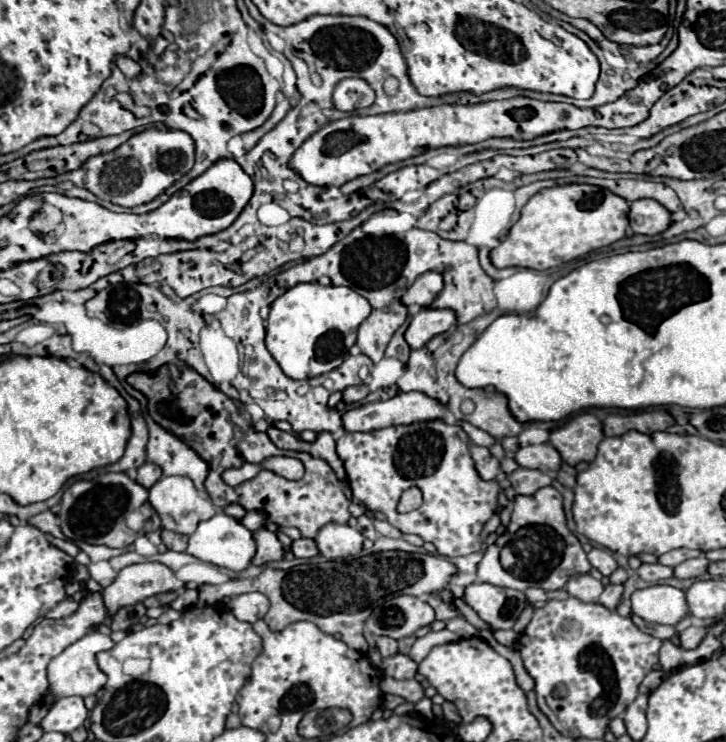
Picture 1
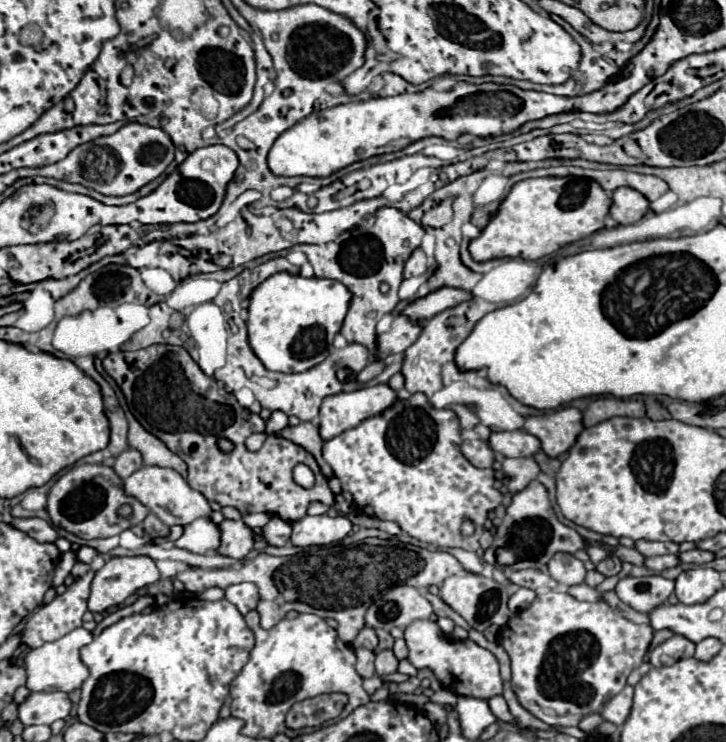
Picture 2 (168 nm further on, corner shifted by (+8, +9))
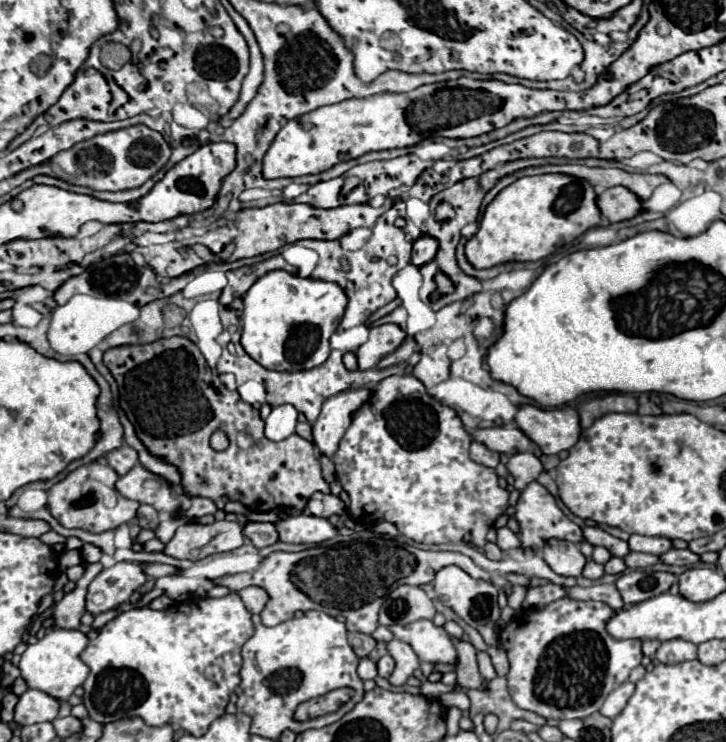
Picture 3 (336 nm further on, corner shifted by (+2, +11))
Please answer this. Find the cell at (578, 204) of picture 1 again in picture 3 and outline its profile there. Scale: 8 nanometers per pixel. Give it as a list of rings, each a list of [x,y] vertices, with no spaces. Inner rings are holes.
[[[567,174],[527,176],[503,188],[485,208],[479,232],[465,244],[465,256],[475,268],[541,260],[599,224],[601,210],[597,208],[597,194],[587,180]]]

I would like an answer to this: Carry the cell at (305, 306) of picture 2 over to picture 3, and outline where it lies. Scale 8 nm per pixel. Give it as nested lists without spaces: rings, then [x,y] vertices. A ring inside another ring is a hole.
[[[285,270],[267,272],[259,278],[243,296],[243,336],[241,344],[245,352],[257,360],[267,370],[309,370],[321,366],[329,358],[329,338],[337,330],[341,316],[345,314],[345,304],[349,298],[339,284],[315,280],[315,278],[299,278]]]

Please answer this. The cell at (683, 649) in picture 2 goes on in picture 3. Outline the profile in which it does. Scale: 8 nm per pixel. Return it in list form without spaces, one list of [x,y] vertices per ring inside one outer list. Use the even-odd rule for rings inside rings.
[[[681,638],[667,640],[659,646],[659,650],[655,652],[655,658],[663,664],[677,664],[677,662],[685,662],[685,660],[695,660],[697,646],[693,642],[681,640]]]

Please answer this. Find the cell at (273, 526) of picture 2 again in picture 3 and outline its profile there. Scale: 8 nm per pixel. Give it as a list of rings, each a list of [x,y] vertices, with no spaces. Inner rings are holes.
[[[249,522],[245,526],[245,536],[253,542],[255,548],[265,548],[279,540],[277,526],[273,522]]]

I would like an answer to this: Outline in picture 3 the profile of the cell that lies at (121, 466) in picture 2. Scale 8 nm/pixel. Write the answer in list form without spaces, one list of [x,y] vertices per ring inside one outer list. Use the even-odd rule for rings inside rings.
[[[123,444],[121,448],[109,452],[105,458],[107,458],[109,466],[111,466],[117,474],[121,474],[121,476],[123,476],[125,472],[129,472],[129,470],[139,462],[137,452],[135,452],[133,448],[129,448],[127,444]]]

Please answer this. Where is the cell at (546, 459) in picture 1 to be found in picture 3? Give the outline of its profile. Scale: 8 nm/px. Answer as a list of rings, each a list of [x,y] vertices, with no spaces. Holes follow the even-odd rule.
[[[493,426],[485,430],[477,430],[475,440],[483,442],[493,452],[501,452],[509,456],[517,452],[527,452],[531,446],[531,440],[517,426]]]

